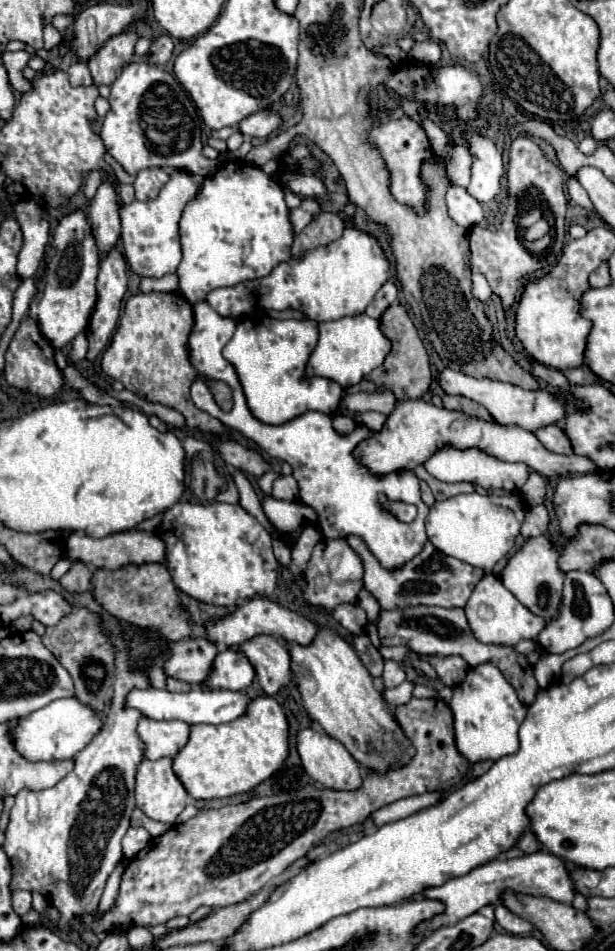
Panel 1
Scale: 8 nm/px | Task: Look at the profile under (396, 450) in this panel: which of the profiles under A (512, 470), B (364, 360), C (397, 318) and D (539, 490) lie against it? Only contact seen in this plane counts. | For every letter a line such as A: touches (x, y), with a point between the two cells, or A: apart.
A: touches (480, 451)
B: apart
C: touches (409, 397)
D: touches (540, 474)

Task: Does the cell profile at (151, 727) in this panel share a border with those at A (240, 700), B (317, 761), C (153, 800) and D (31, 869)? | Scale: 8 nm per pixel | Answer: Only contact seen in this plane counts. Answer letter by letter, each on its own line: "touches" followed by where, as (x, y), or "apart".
A: touches (167, 719)
B: apart
C: touches (158, 758)
D: touches (139, 737)

